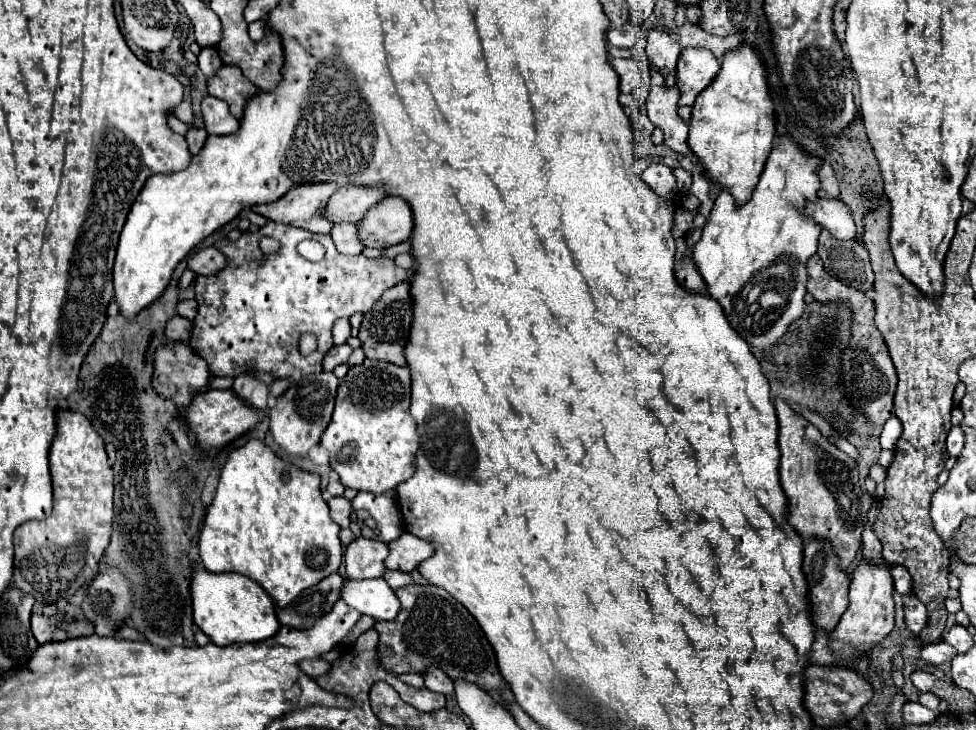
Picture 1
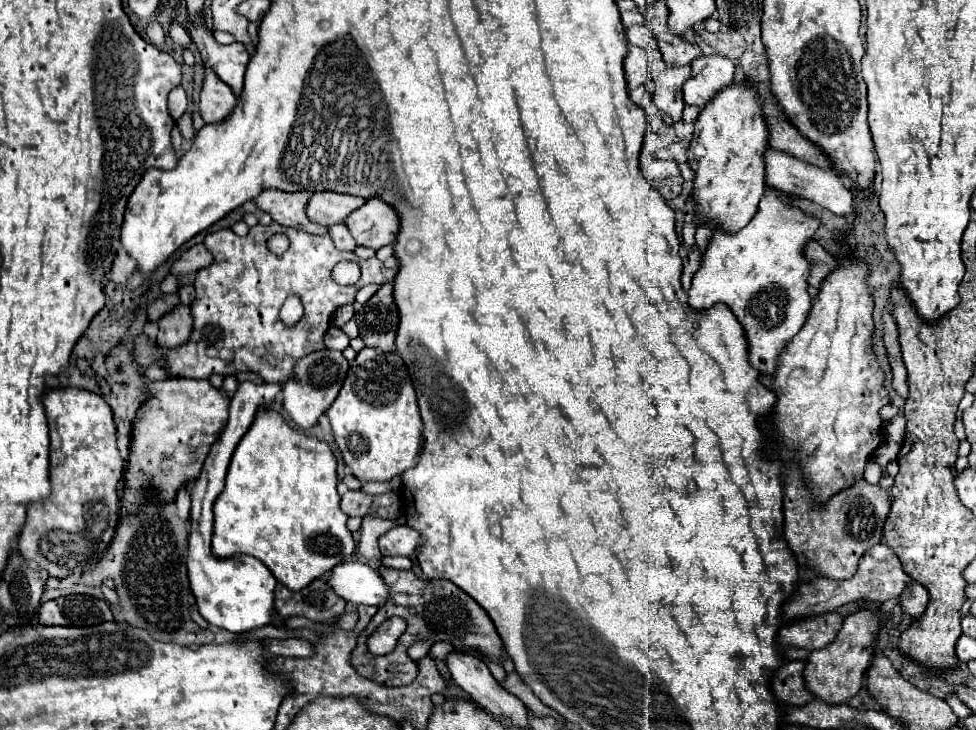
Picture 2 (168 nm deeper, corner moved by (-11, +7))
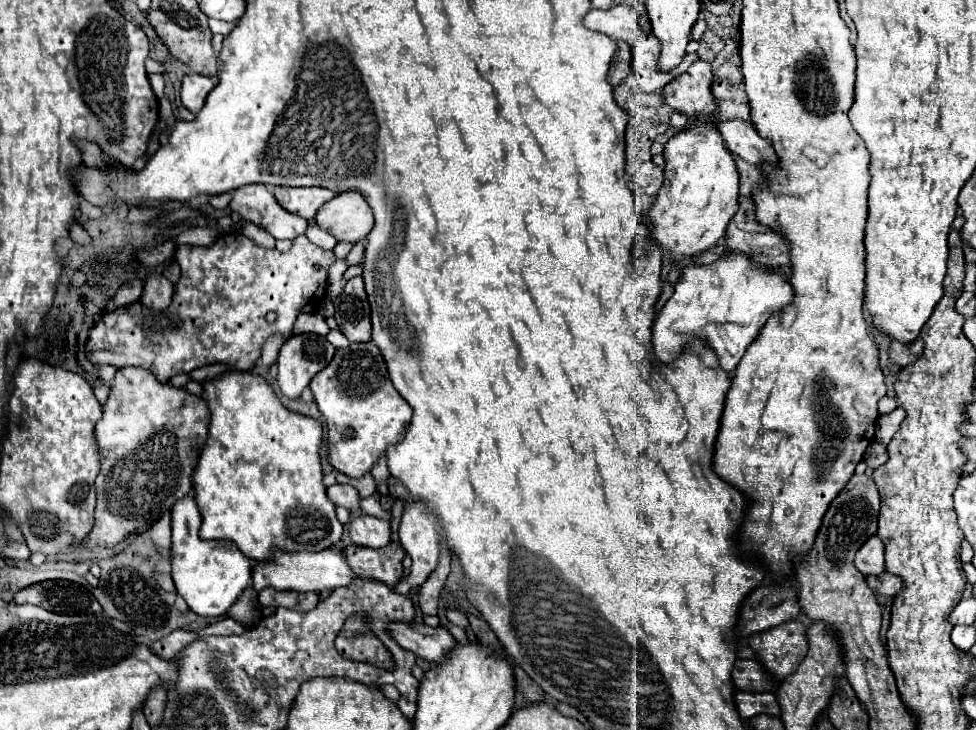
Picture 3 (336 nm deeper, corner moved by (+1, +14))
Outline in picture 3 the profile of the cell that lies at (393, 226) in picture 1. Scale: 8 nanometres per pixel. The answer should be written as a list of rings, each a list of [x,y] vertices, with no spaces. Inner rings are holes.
[[[345,191],[333,201],[327,201],[317,211],[315,221],[337,241],[357,243],[363,241],[373,229],[373,211],[361,193]]]

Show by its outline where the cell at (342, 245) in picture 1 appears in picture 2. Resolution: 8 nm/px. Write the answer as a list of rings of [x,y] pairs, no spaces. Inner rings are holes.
[[[335,224],[335,226],[329,226],[327,228],[327,234],[329,234],[329,238],[333,240],[333,244],[335,244],[335,248],[337,250],[343,250],[343,252],[353,252],[355,250],[355,240],[353,240],[353,236],[351,236],[351,232],[349,232],[349,228],[345,226],[345,224]]]

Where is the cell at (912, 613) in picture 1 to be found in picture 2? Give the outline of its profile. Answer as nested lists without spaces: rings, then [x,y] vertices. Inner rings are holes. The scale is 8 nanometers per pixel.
[[[911,582],[911,584],[901,592],[899,602],[901,602],[901,608],[903,608],[905,614],[909,614],[909,616],[913,616],[913,618],[919,618],[919,616],[925,612],[925,606],[927,606],[927,602],[929,602],[929,594],[927,594],[927,590],[925,590],[921,584]]]

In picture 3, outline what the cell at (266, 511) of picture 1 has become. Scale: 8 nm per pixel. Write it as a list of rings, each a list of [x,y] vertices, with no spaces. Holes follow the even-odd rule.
[[[239,371],[225,375],[207,381],[203,393],[211,409],[211,427],[193,473],[193,493],[203,517],[199,537],[229,539],[253,561],[269,561],[277,549],[301,553],[333,547],[343,535],[343,525],[335,517],[335,505],[325,495],[319,455],[323,441],[321,423],[287,411],[261,377]]]

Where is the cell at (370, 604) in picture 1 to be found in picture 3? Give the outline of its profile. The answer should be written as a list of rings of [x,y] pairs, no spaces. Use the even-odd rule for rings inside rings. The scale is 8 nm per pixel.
[[[325,549],[319,553],[277,553],[277,561],[257,563],[252,573],[252,587],[256,592],[271,585],[273,589],[291,591],[333,591],[337,587],[347,587],[355,579],[345,555],[335,549]]]

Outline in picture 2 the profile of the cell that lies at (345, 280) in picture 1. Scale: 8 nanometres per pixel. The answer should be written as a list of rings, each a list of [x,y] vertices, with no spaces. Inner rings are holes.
[[[257,224],[243,238],[229,230],[217,230],[207,234],[203,244],[213,254],[213,264],[201,268],[195,278],[195,300],[191,302],[193,332],[189,340],[181,344],[181,348],[167,350],[153,344],[145,334],[135,336],[133,360],[139,366],[147,368],[149,364],[155,364],[155,360],[161,360],[171,376],[183,378],[209,378],[211,374],[229,376],[251,370],[265,382],[285,384],[297,360],[325,348],[323,334],[331,326],[331,316],[339,306],[351,304],[361,286],[381,286],[391,282],[395,276],[395,272],[383,268],[383,262],[377,258],[359,260],[359,282],[353,286],[339,286],[331,280],[333,266],[341,260],[357,260],[357,256],[353,252],[339,252],[327,234],[313,236],[279,224]],[[273,234],[285,234],[289,238],[289,248],[283,256],[273,254],[267,246],[267,240]],[[289,294],[297,294],[301,298],[303,318],[295,326],[287,328],[279,320],[279,310]],[[211,348],[233,350],[231,360],[227,362],[219,356],[209,356]]]

